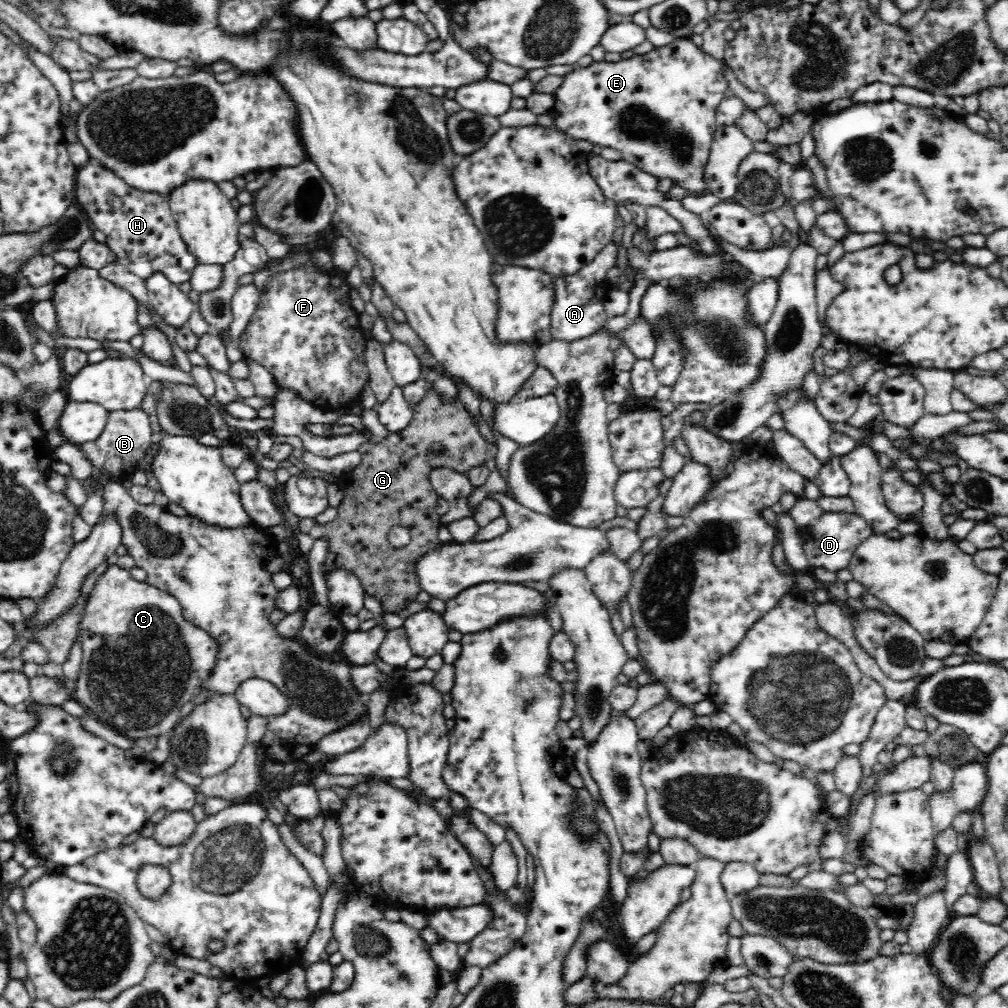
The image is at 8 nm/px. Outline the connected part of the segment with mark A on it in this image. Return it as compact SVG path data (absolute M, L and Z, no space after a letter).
M612 241L579 272L568 277L555 278L556 300L552 304L550 320L550 332L554 339L571 342L603 330L602 326L609 316L606 314L601 292L605 289L608 270L616 266L617 252L618 245Z

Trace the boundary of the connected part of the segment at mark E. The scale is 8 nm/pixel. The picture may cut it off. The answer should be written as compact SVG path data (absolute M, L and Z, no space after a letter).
M675 38L666 46L654 47L650 52L642 55L634 55L629 59L621 59L617 62L594 61L587 67L577 66L572 72L564 75L564 82L560 88L556 88L550 95L554 97L554 108L550 115L552 116L557 128L570 139L585 140L592 145L600 145L600 147L610 147L617 150L622 155L622 159L634 167L638 167L640 171L656 177L656 179L668 178L674 181L676 187L688 190L691 196L702 197L708 195L706 182L704 181L705 167L709 160L711 145L714 140L716 126L715 119L716 107L724 98L727 89L727 82L722 73L723 60L714 58L710 54L704 52L701 47L692 43L690 38Z

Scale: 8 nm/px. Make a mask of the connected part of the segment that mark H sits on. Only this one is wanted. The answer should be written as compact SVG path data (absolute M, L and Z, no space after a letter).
M96 161L80 168L74 191L76 204L85 210L93 227L106 235L106 245L130 273L144 280L161 273L176 285L190 282L197 260L188 252L177 228L169 196L136 190Z

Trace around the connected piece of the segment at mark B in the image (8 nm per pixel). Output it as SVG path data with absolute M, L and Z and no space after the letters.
M142 408L108 412L107 422L102 434L93 441L77 445L77 450L84 454L93 466L94 472L107 480L117 483L130 479L134 472L147 470L145 452L152 444L150 416Z

